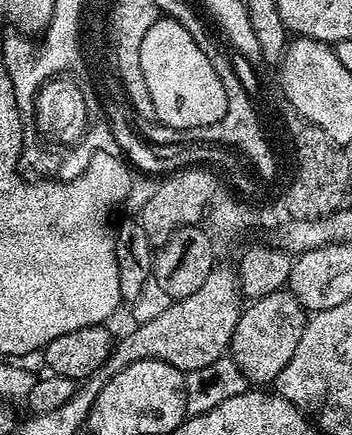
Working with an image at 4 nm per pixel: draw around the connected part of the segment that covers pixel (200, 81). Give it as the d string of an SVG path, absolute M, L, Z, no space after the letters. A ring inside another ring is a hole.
M165 16L152 24L141 44L141 68L156 122L178 128L202 128L226 116L226 89L214 67L194 42L187 25L176 16Z

